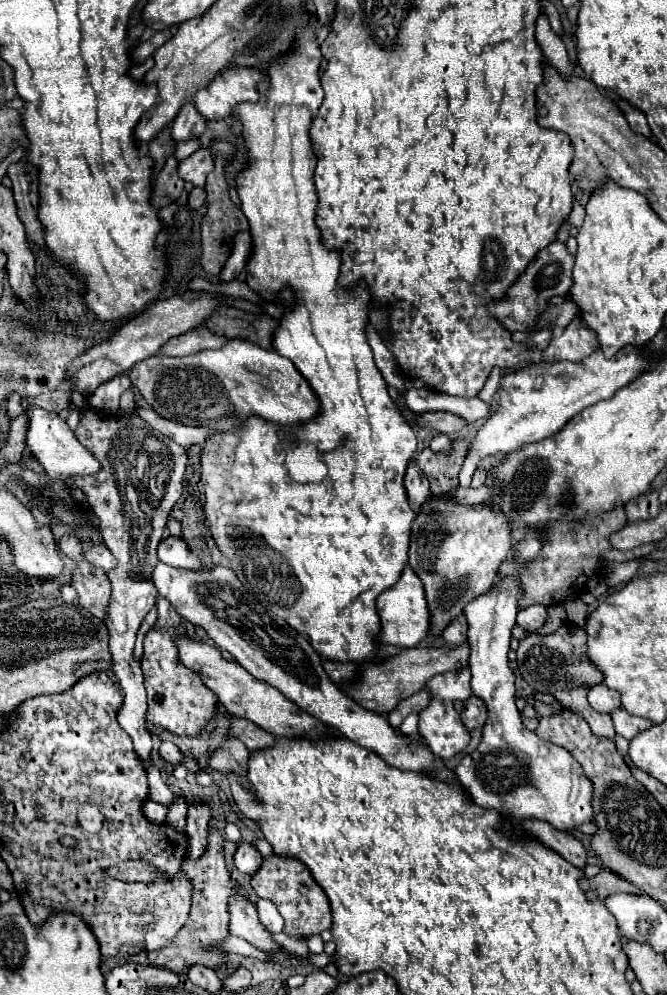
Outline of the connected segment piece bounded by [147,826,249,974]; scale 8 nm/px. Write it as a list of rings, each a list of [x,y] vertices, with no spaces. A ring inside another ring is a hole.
[[[211,826],[207,832],[207,852],[199,860],[185,860],[183,862],[181,868],[185,870],[187,878],[193,884],[191,914],[189,914],[185,926],[179,930],[179,934],[175,936],[175,940],[167,948],[163,948],[159,952],[147,952],[151,966],[161,966],[161,968],[167,968],[167,970],[177,972],[177,974],[181,974],[181,972],[187,974],[187,970],[195,964],[203,964],[203,966],[213,968],[213,970],[225,970],[227,954],[213,948],[213,946],[223,942],[223,938],[229,936],[229,908],[227,908],[229,898],[235,894],[249,898],[249,894],[239,882],[235,882],[231,878],[231,872],[229,872],[227,862],[225,862],[223,844],[225,844],[225,838],[223,838],[221,830]]]

